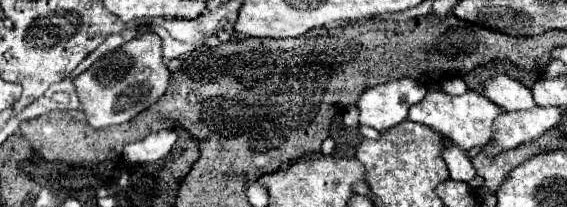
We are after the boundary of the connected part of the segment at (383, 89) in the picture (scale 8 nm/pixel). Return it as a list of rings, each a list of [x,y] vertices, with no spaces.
[[[408,78],[390,80],[386,84],[368,88],[356,102],[360,110],[360,124],[386,132],[390,126],[406,120],[410,106],[418,104],[426,92],[426,86]]]

